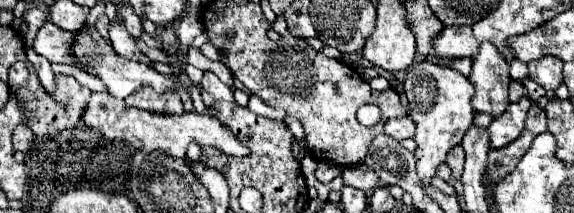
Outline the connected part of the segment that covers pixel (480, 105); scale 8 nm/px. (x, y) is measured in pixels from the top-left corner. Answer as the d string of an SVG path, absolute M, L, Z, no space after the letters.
M480 45L480 53L472 59L472 73L468 81L474 85L476 95L472 97L472 107L476 113L488 113L492 117L500 117L508 107L508 63L500 53L496 53L494 45Z

